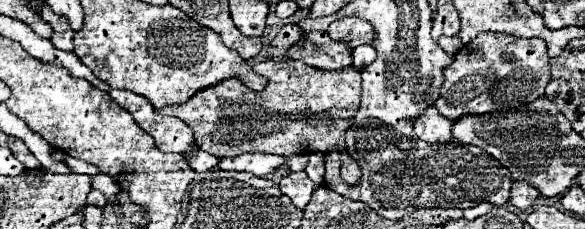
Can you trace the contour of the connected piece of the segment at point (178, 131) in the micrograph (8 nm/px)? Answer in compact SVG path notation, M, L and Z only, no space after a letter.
M110 90L110 96L134 116L136 124L142 130L146 130L154 138L158 150L166 154L176 152L182 156L194 152L194 134L182 120L154 114L154 106L144 96L132 94L128 90Z

